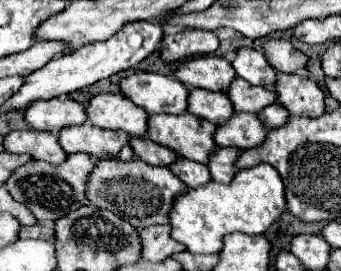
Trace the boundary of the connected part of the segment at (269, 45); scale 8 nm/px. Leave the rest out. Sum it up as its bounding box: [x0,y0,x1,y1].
[263,38,307,72]

